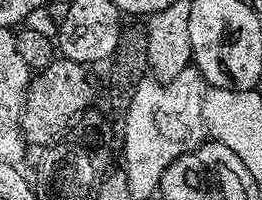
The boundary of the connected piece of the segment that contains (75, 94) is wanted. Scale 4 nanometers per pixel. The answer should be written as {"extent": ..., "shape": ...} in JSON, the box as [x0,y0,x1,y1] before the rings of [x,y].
{"extent":[22,58,94,146],"shape":[[[56,58],[31,79],[26,90],[26,107],[22,114],[22,135],[27,145],[49,146],[70,131],[74,120],[94,100],[94,84],[83,65]]]}

